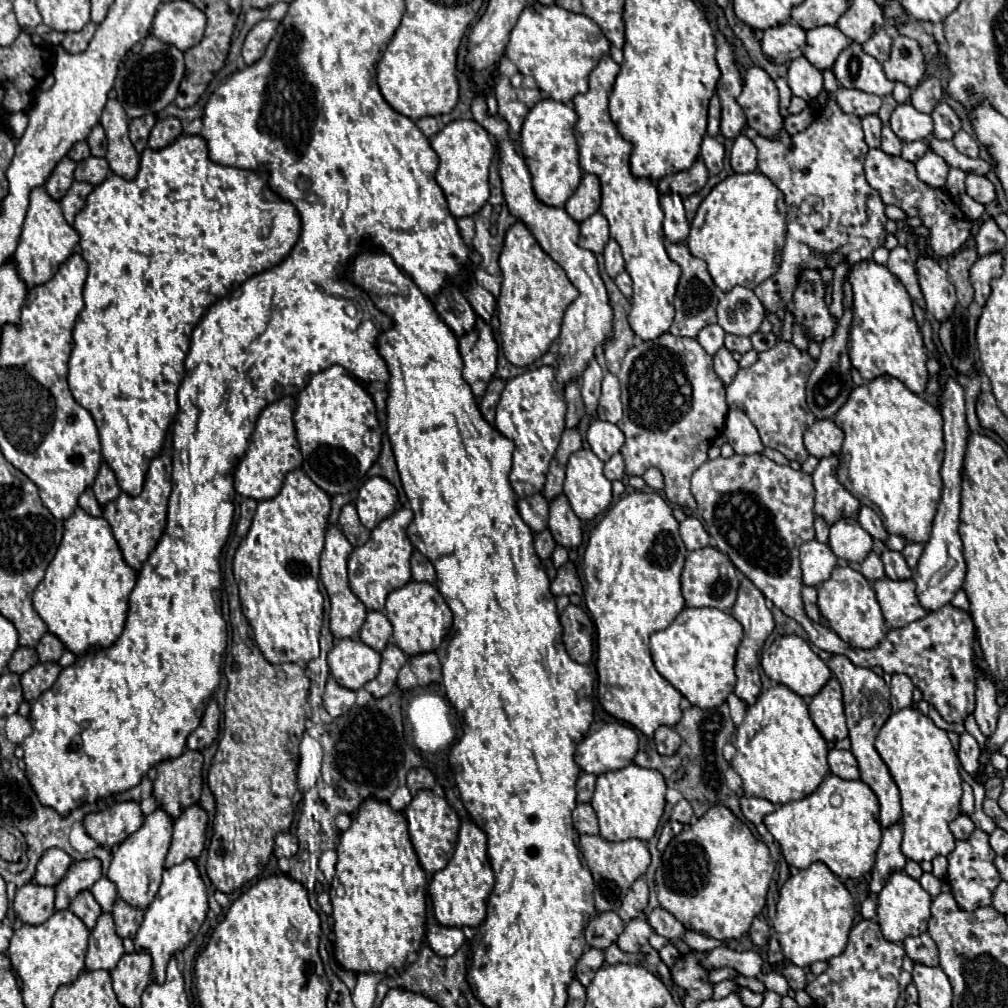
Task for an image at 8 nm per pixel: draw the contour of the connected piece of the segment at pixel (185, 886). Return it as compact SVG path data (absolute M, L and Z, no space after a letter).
M186 859L180 865L172 865L164 869L164 877L160 883L160 889L154 897L154 901L146 907L144 921L138 927L138 933L134 937L136 951L146 951L152 957L154 977L156 981L164 981L166 965L172 957L172 953L182 951L190 939L198 933L200 925L206 919L208 911L208 899L206 899L206 885L200 877L200 871L194 863L194 859Z

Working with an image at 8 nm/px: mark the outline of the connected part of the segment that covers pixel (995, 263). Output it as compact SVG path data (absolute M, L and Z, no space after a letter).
M994 251L994 253L988 253L984 257L978 257L978 261L972 265L970 281L972 281L972 287L976 291L974 301L978 305L984 305L986 299L988 299L988 295L990 295L990 281L1004 273L1002 263L1004 263L1002 251Z

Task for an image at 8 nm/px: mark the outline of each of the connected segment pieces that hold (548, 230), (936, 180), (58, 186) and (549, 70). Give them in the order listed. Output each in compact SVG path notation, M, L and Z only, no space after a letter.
M476 97L472 101L472 115L474 121L478 121L488 133L496 137L496 143L500 145L500 177L502 177L502 189L504 197L508 201L510 213L528 225L540 247L566 271L572 285L580 291L578 297L568 305L562 333L560 333L560 359L558 359L558 383L564 387L570 379L578 379L580 373L586 369L588 361L594 357L594 351L598 345L602 345L612 335L612 309L608 305L608 293L604 289L604 283L598 273L598 263L592 251L586 251L578 245L580 227L578 221L574 221L566 209L550 209L542 201L536 199L532 191L532 177L524 163L524 159L518 155L514 143L508 139L508 123L500 121L498 117L490 117L486 113L486 101L482 97Z
M928 151L916 163L916 171L918 171L918 179L924 181L926 185L936 187L936 189L944 189L946 175L948 175L948 165L946 165L946 161L940 155Z
M64 157L52 171L52 175L46 181L46 189L50 193L50 197L54 199L62 199L64 193L68 191L68 187L74 181L74 169L76 169L76 161L72 161L70 157Z
M558 5L526 7L512 29L510 43L506 45L506 57L518 67L518 71L534 77L536 85L560 103L570 103L574 95L588 91L590 71L598 65L600 57L608 53L610 41L592 19L582 13L560 9Z

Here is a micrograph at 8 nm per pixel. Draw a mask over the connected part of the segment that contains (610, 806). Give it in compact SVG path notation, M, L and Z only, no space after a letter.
M630 763L618 771L602 773L596 781L596 791L592 797L592 807L600 821L600 835L608 841L624 839L642 839L648 841L654 837L660 817L664 813L664 795L666 783L660 771L646 769L636 763Z

